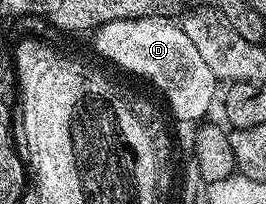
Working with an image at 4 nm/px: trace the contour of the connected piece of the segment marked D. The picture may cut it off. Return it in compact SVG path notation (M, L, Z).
M118 18L103 23L94 34L100 56L116 62L131 74L151 78L152 84L167 97L170 113L175 113L181 121L195 124L210 115L207 113L215 98L217 80L213 72L209 72L209 64L205 64L193 40L185 36L182 25L165 18Z

